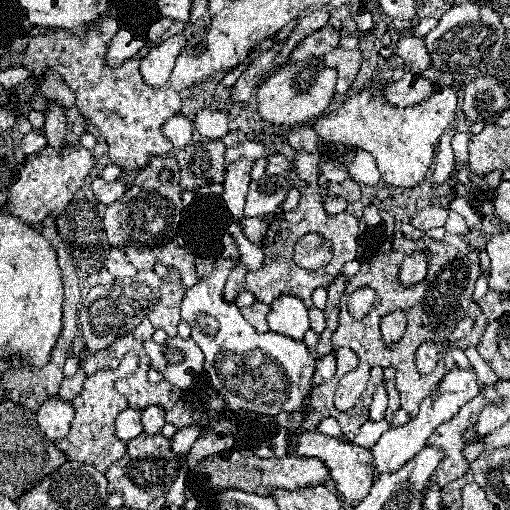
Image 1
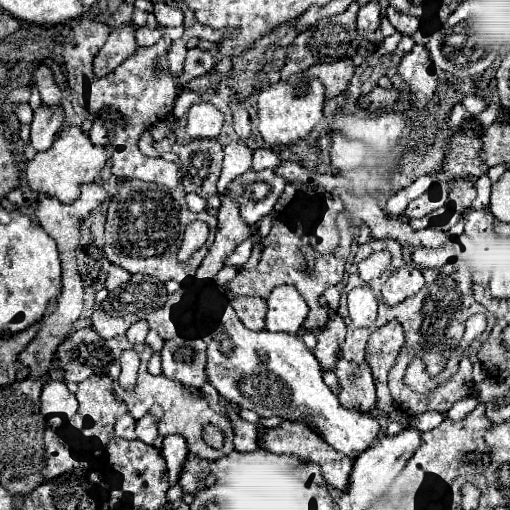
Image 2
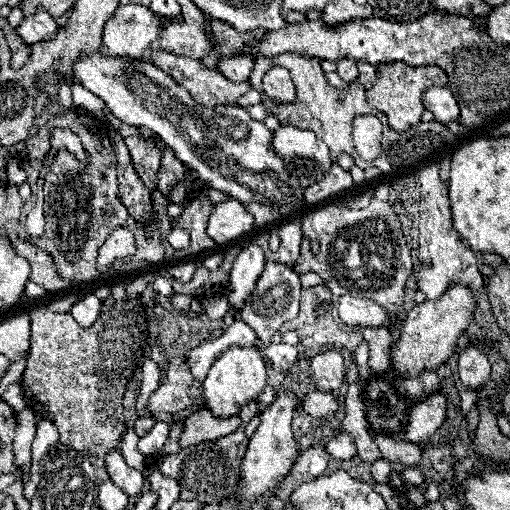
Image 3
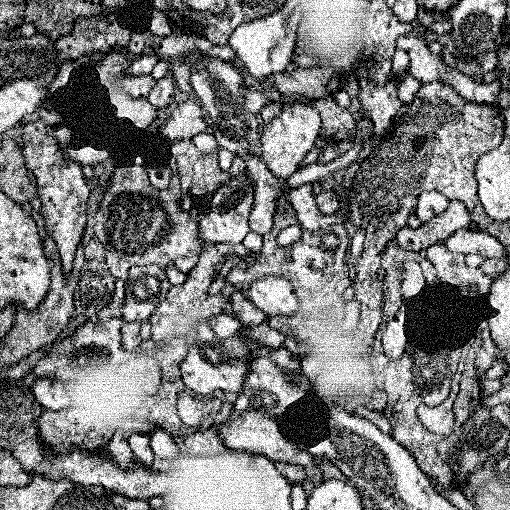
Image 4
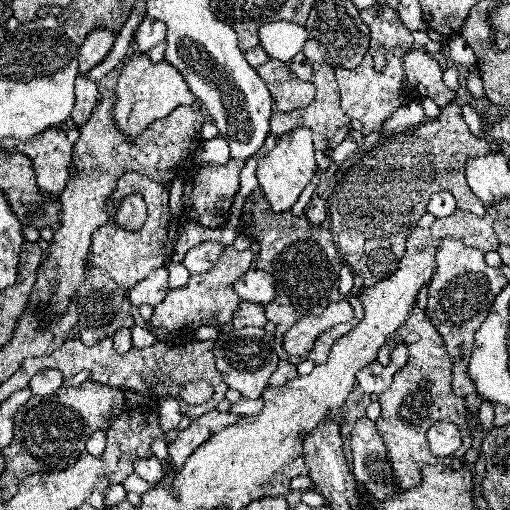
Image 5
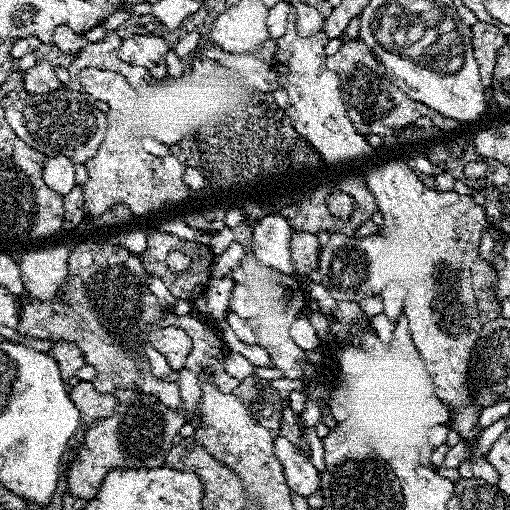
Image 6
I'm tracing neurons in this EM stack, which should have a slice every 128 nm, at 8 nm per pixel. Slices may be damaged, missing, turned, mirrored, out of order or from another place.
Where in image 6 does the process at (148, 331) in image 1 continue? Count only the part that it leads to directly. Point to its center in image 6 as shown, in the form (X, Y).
(297, 399)

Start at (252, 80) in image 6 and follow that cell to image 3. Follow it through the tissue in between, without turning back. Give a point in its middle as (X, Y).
(86, 309)

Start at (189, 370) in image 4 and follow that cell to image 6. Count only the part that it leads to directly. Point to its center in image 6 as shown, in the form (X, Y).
(350, 269)

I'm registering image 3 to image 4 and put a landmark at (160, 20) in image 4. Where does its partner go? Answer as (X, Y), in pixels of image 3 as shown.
(379, 470)

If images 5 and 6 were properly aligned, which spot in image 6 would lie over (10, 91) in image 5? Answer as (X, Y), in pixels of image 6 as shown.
(22, 425)

